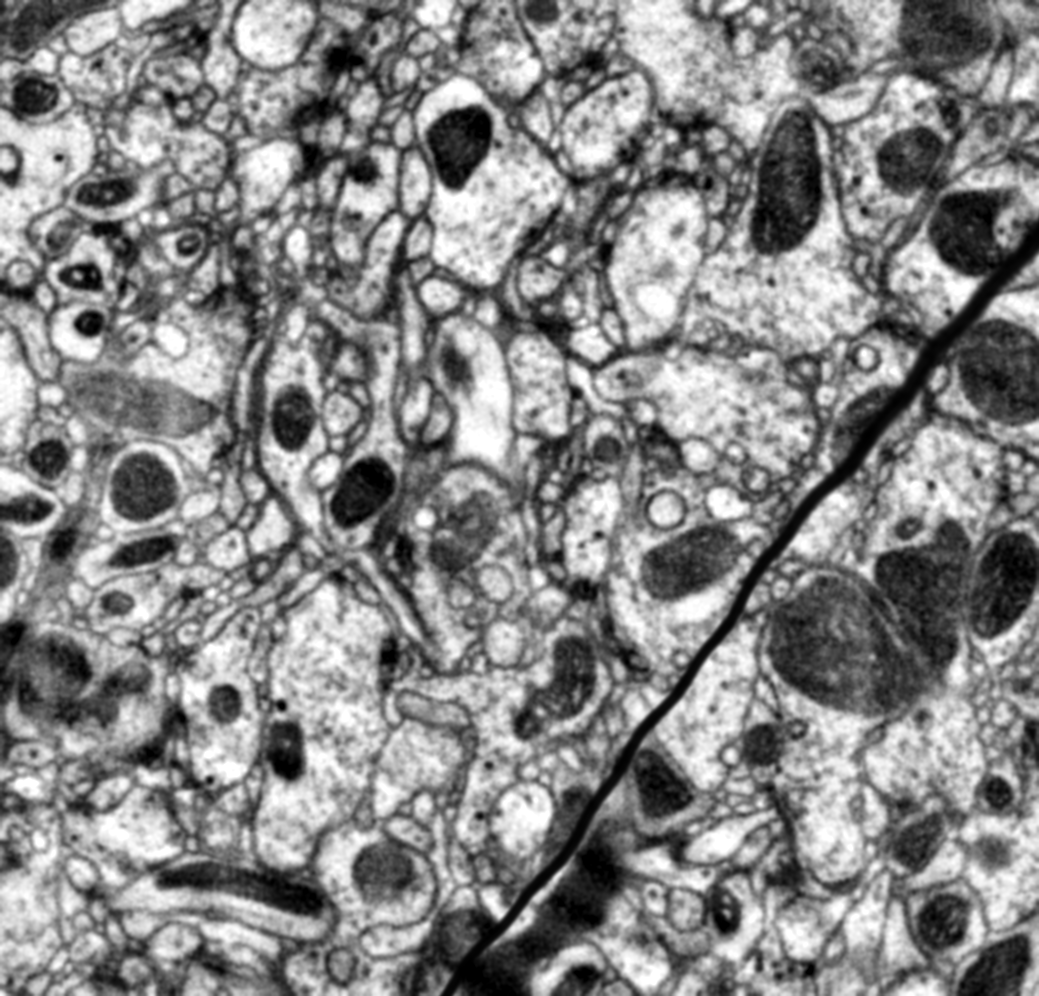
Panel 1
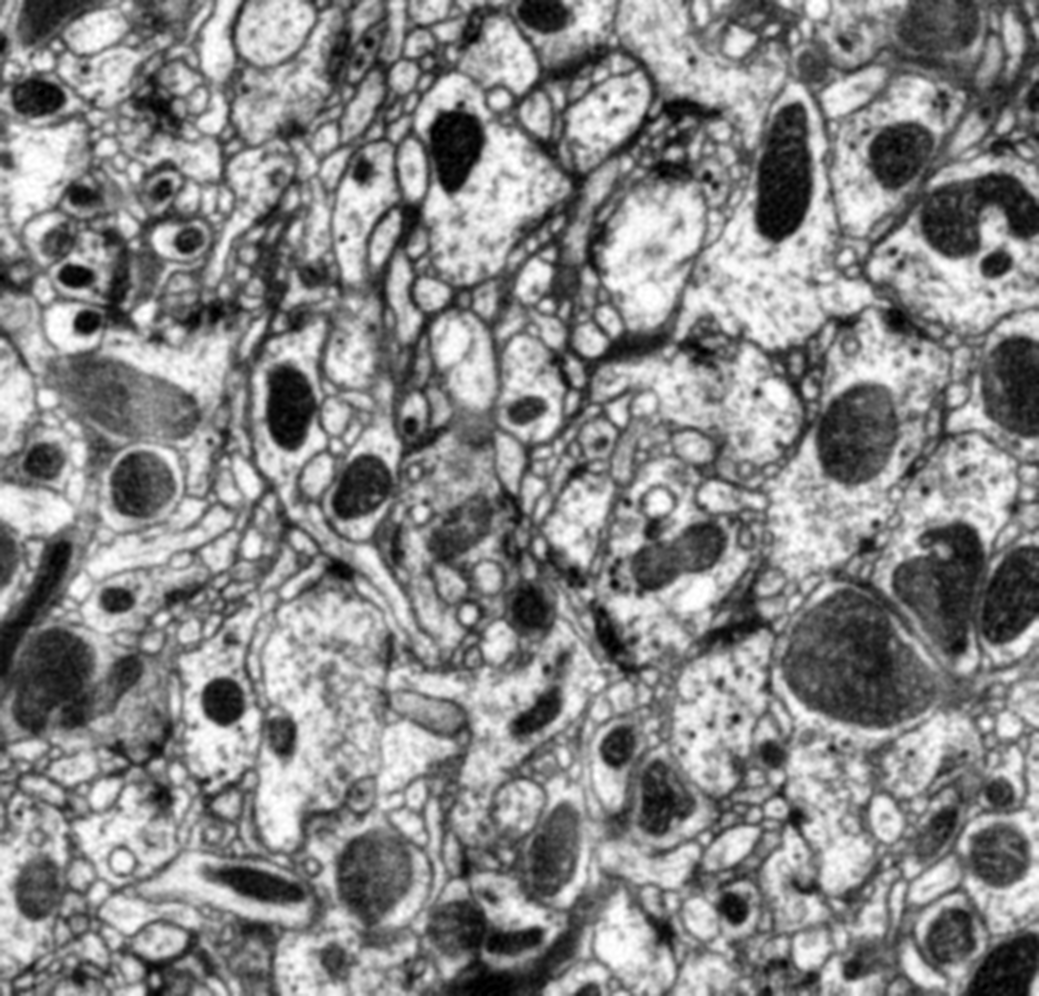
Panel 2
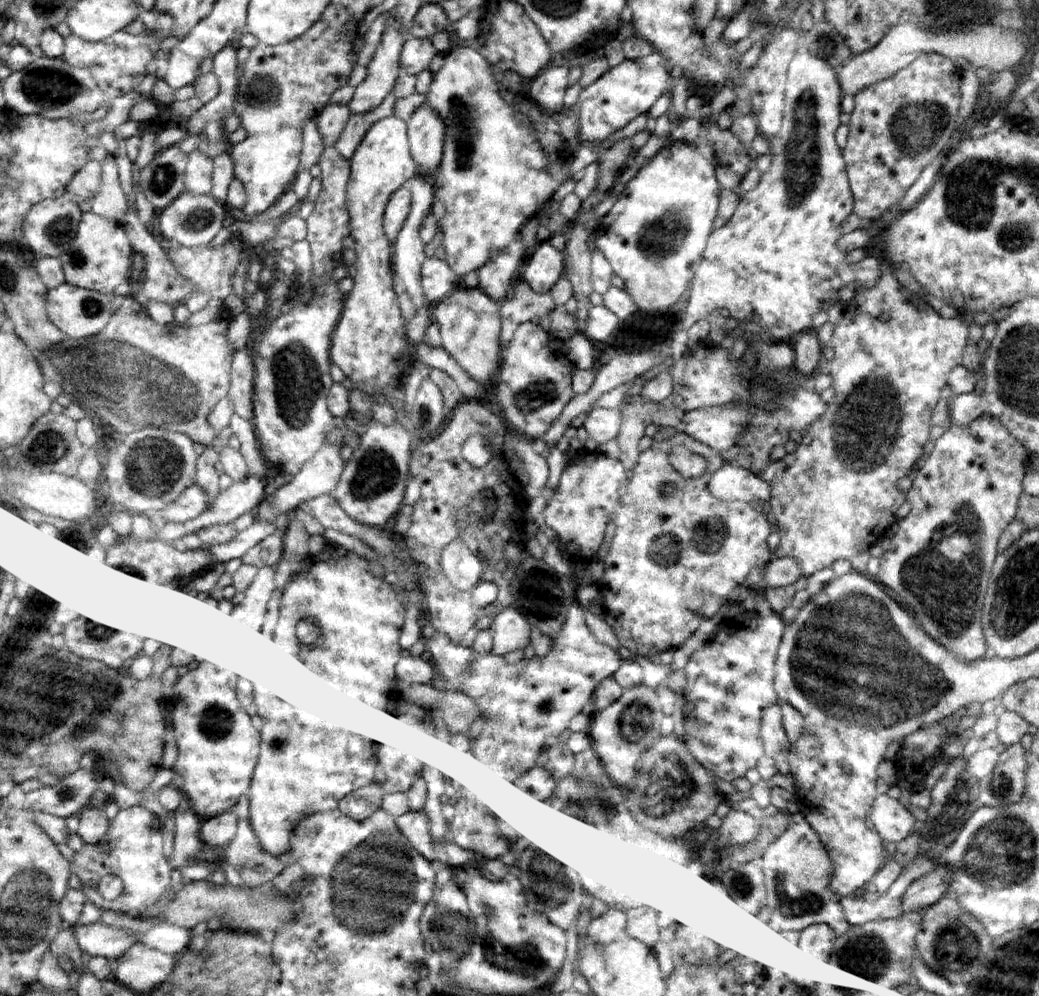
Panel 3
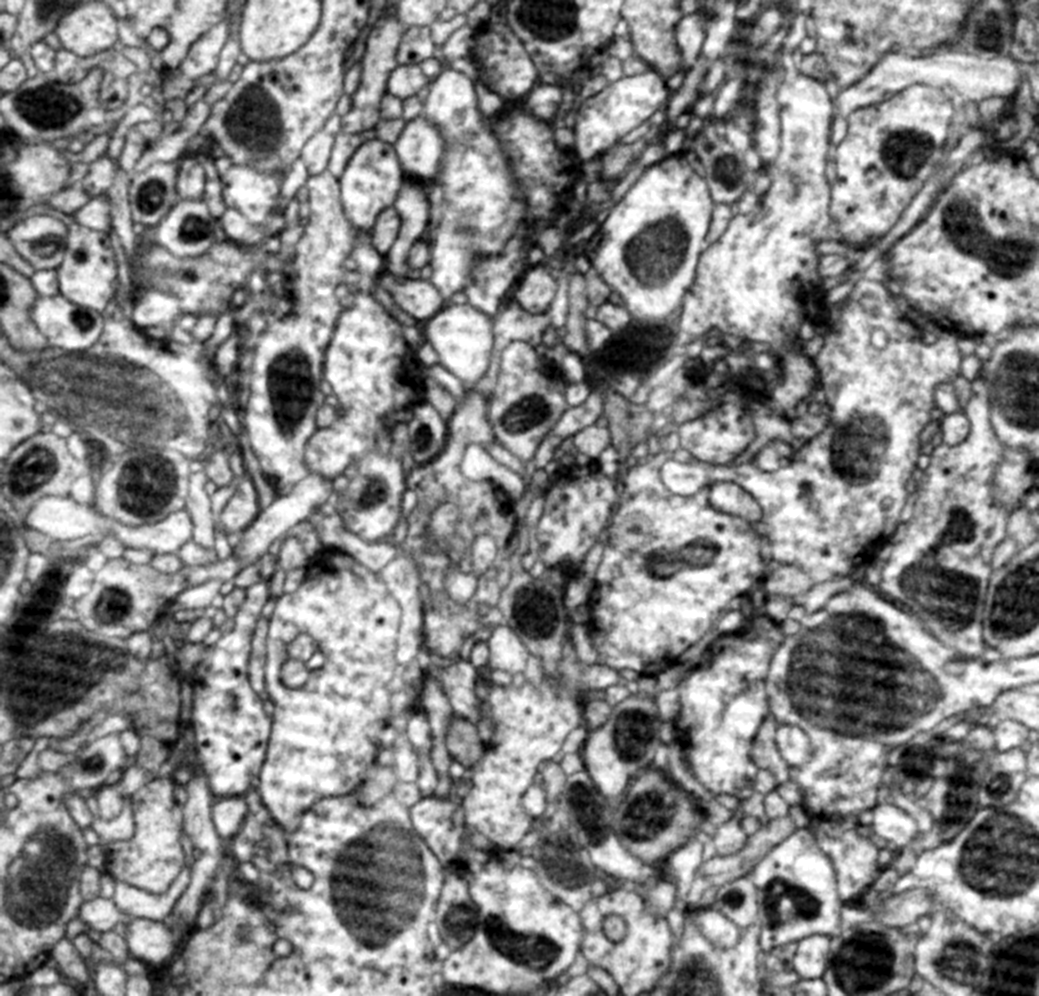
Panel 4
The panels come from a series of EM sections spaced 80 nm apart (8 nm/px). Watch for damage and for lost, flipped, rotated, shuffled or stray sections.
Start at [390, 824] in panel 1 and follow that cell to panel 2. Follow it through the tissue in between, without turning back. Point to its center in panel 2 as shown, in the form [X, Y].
[413, 826]

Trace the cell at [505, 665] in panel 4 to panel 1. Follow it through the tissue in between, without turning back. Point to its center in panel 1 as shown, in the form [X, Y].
[504, 642]

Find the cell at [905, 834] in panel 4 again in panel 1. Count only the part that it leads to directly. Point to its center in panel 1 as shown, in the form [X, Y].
[876, 819]

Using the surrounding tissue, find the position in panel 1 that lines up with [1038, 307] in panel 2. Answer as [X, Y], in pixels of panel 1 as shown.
[1018, 292]

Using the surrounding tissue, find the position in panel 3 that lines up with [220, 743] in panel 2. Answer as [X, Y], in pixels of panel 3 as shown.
[209, 763]

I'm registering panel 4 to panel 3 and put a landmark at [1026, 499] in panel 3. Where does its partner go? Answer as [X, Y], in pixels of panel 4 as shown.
[1021, 509]

